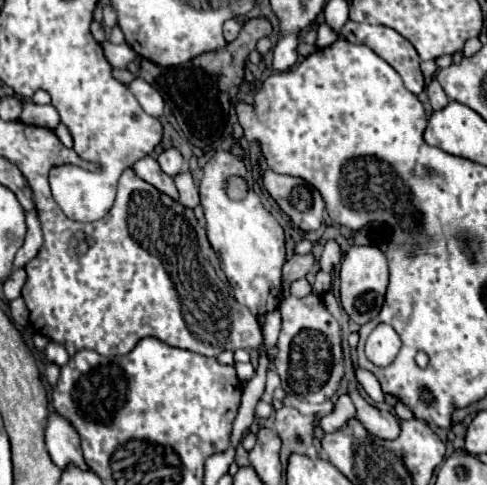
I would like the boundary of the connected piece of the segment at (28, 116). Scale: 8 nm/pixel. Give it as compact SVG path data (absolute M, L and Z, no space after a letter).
M23 101L21 121L29 123L29 125L55 129L59 125L59 113L53 105L35 105L31 101Z

